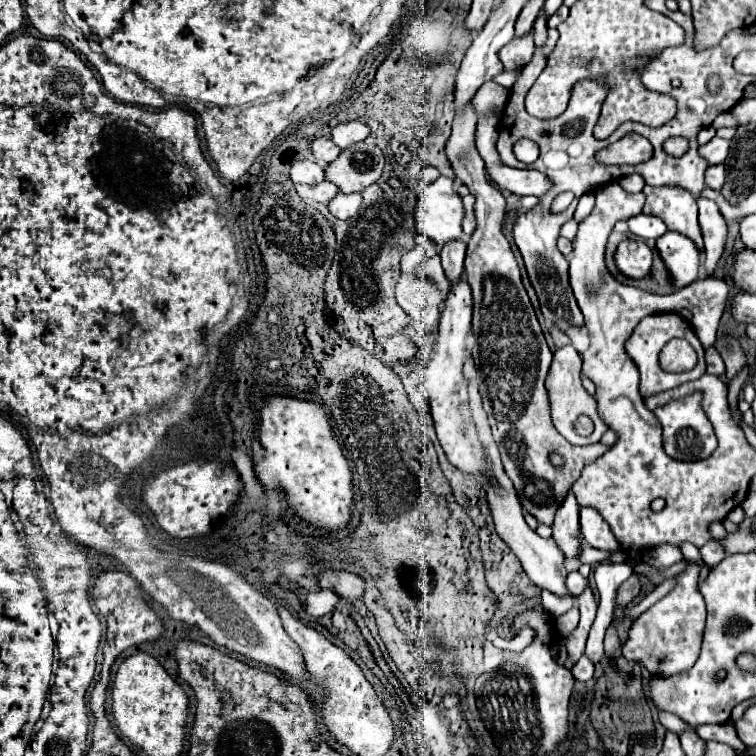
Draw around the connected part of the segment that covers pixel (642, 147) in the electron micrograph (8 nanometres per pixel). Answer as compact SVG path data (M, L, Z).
M628 133L616 143L608 145L604 151L600 151L598 161L608 165L614 165L614 163L636 165L646 161L648 157L652 157L652 145L646 139L642 139L638 133Z

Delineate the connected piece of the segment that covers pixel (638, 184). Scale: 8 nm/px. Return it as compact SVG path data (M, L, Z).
M628 175L628 177L624 177L624 179L618 181L618 183L620 183L620 187L622 187L624 191L628 191L628 193L638 193L638 191L642 191L642 187L646 185L640 175Z

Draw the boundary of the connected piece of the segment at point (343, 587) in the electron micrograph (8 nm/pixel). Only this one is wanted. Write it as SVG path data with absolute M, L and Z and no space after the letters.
M324 571L318 579L322 589L334 591L340 599L356 601L364 595L364 581L358 575L346 571Z

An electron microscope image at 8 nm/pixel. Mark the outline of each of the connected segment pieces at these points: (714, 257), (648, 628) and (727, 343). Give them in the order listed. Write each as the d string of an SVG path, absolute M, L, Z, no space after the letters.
M698 199L698 223L704 237L704 257L706 257L706 273L712 275L716 263L724 251L726 243L726 221L718 211L718 205L710 199Z
M686 561L686 567L676 575L674 589L632 623L628 641L622 649L622 655L628 661L638 661L648 671L658 673L662 677L670 677L674 673L690 669L696 663L706 617L706 605L698 591L700 569L702 565Z
M722 335L722 337L716 339L714 347L716 347L716 351L720 353L720 357L722 357L724 363L726 363L726 377L724 377L724 381L730 385L732 377L734 377L734 375L744 367L744 363L746 363L746 355L744 355L744 351L742 351L742 345L740 345L740 341L738 341L736 337L732 337L732 335Z

